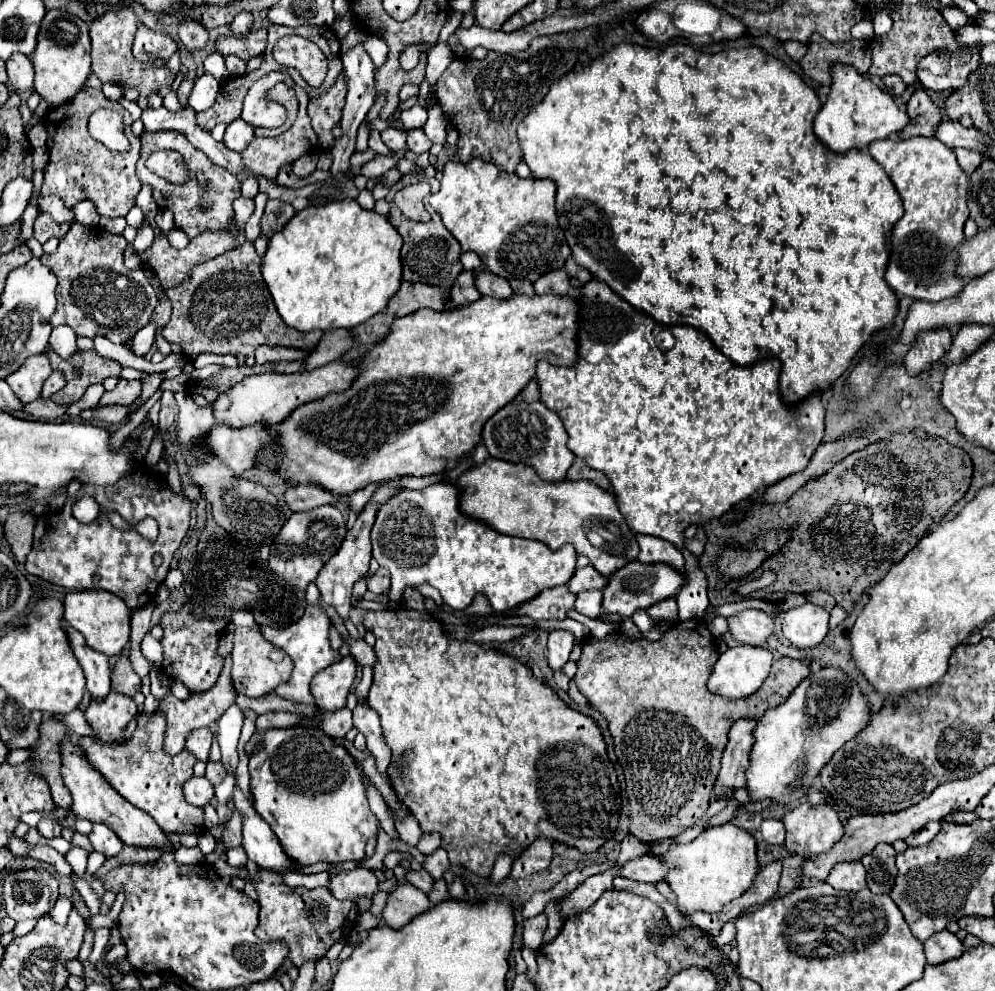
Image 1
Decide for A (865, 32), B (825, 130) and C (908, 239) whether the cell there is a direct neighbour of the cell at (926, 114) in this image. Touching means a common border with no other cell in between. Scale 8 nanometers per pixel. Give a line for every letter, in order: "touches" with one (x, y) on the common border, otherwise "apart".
A: apart
B: touches (907, 121)
C: touches (915, 136)

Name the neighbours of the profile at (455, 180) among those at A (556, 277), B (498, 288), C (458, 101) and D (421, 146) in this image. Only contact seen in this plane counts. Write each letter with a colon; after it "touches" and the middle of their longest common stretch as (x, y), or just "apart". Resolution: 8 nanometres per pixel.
A: touches (548, 271)
B: touches (497, 275)
C: touches (487, 162)
D: apart

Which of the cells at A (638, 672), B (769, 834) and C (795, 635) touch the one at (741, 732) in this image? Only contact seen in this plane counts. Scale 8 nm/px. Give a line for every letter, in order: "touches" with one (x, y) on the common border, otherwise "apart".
A: touches (724, 750)
B: apart
C: apart

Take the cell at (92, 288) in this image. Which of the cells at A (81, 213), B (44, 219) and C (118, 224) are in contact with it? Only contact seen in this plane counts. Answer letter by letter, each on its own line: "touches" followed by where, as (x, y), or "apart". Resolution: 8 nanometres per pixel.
A: touches (85, 225)
B: touches (66, 232)
C: touches (109, 231)

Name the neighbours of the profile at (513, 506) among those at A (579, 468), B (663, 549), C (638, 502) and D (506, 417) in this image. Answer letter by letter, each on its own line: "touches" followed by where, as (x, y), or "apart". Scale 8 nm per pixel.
A: touches (589, 481)
B: touches (638, 545)
C: touches (621, 513)
D: touches (528, 465)

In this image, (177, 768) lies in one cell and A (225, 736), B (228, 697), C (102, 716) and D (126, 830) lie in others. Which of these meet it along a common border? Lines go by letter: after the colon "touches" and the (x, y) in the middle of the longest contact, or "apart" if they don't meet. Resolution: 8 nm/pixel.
A: apart
B: touches (163, 736)
C: touches (107, 742)
D: touches (116, 789)

